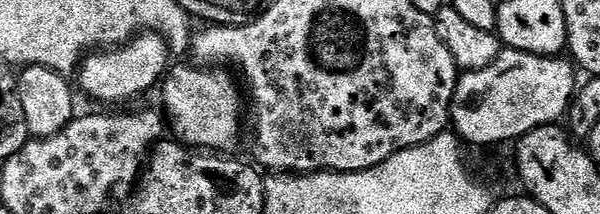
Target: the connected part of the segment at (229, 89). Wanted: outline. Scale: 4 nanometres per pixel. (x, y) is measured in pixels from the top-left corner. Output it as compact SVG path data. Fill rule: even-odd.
M218 66L193 67L175 67L174 76L172 72L165 77L166 89L162 92L162 100L166 103L164 112L169 127L181 143L195 150L233 153L233 148L238 144L238 115L242 112L242 100L244 104L243 93L242 96L238 93L239 81Z

